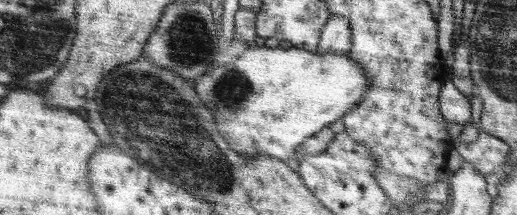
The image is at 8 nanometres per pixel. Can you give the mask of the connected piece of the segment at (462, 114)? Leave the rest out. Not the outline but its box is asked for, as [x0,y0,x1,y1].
[439,80,472,126]

